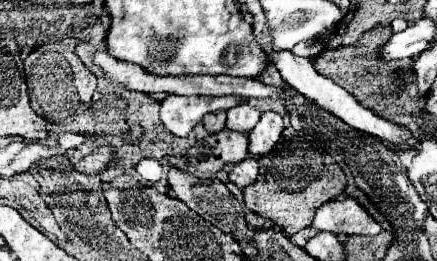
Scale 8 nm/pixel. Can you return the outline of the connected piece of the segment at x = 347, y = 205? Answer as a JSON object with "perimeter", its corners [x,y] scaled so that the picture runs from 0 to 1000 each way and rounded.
{"perimeter":[[[792,751],[737,782],[696,904],[709,912],[728,881],[751,881],[764,897],[856,904],[870,889],[870,858],[842,820],[842,805],[815,759]]]}

